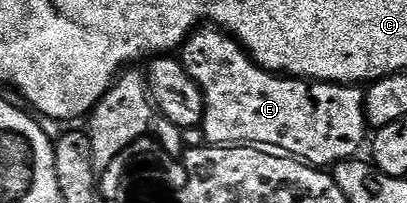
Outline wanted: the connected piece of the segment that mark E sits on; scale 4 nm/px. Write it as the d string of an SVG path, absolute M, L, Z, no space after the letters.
M210 25L188 35L178 52L185 73L197 81L205 97L202 129L204 140L211 145L262 145L267 149L302 159L320 169L334 168L336 163L356 158L359 146L369 135L367 114L363 108L365 91L362 86L346 83L317 83L274 74L257 66L236 39L226 31Z

